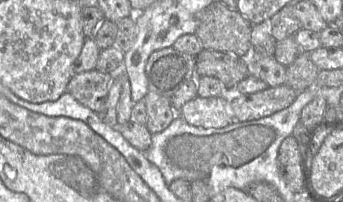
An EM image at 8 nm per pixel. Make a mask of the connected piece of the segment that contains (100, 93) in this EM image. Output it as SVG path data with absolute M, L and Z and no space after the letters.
M97 69L78 73L71 77L66 92L83 106L101 113L114 76L115 74L102 73Z

